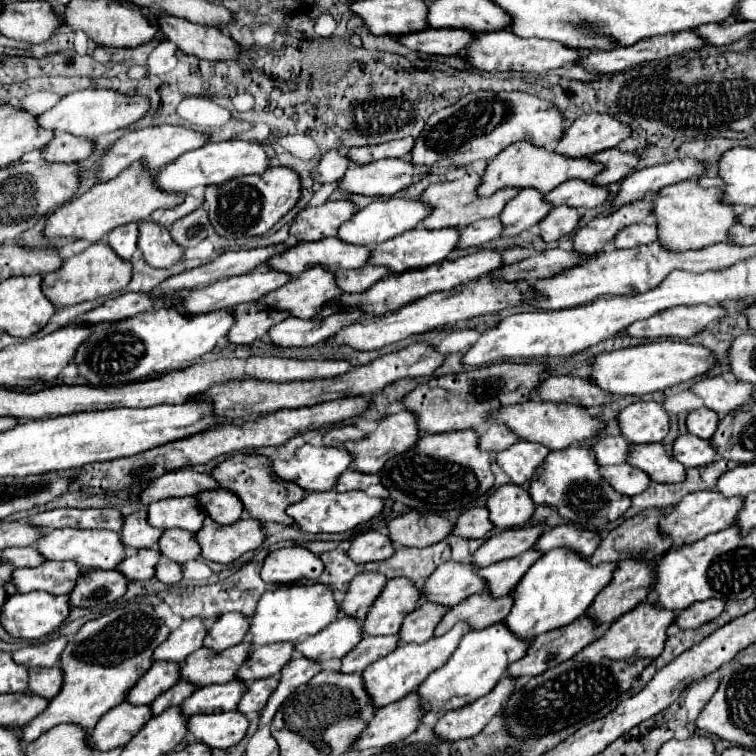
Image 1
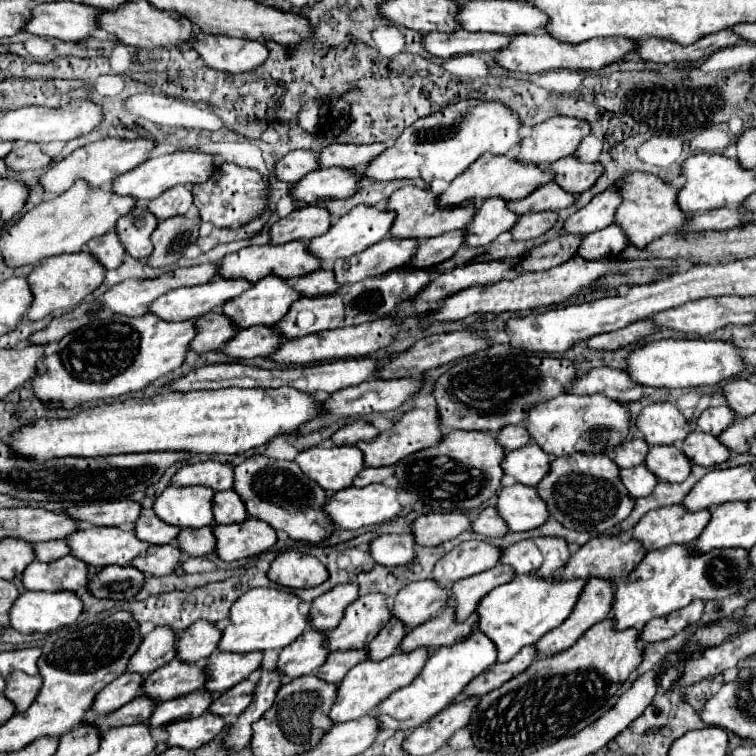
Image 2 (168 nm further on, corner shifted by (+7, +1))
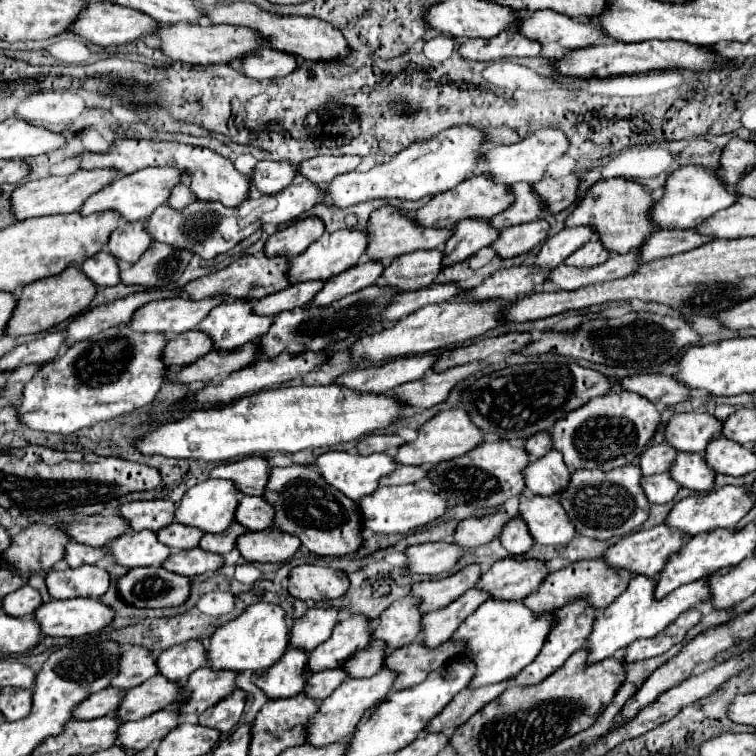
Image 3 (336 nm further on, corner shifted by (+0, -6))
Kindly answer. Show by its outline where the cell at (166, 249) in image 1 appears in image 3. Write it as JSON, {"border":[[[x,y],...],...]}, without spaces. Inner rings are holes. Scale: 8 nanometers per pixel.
{"border":[[[120,221],[116,231],[110,235],[108,249],[116,259],[136,263],[142,257],[142,253],[146,253],[150,243],[152,241],[150,235],[146,233],[146,223]]]}

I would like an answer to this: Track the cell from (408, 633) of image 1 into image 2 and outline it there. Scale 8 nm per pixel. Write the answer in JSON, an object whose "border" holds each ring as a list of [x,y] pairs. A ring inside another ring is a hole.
{"border":[[[387,622],[387,626],[367,644],[367,658],[369,660],[383,660],[391,654],[395,654],[399,642],[403,640],[403,626],[399,622]]]}

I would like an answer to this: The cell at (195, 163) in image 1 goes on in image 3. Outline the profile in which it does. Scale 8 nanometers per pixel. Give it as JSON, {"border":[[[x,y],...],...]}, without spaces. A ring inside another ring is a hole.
{"border":[[[146,167],[146,169],[140,169],[138,173],[118,177],[116,181],[106,185],[102,191],[94,193],[80,207],[80,213],[90,215],[90,213],[110,209],[110,211],[118,211],[126,221],[146,221],[146,217],[150,217],[150,213],[154,213],[154,209],[158,205],[164,205],[168,201],[172,189],[178,183],[182,183],[184,179],[186,179],[186,173],[182,173],[180,169],[174,169],[174,167]]]}

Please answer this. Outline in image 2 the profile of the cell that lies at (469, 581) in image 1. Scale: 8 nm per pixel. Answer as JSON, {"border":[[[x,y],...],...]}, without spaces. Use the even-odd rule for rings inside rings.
{"border":[[[419,580],[397,592],[391,616],[401,620],[405,628],[415,628],[449,604],[449,588],[439,588],[435,580]]]}

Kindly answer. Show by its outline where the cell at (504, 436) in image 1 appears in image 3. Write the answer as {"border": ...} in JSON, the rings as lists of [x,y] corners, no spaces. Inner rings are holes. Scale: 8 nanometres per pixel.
{"border":[[[536,433],[534,437],[524,439],[524,449],[530,455],[530,459],[540,459],[542,455],[546,455],[552,449],[550,433]]]}

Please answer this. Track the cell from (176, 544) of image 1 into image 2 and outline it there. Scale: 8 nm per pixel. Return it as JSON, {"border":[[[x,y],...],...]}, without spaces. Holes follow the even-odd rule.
{"border":[[[203,526],[199,530],[191,530],[191,528],[183,528],[179,532],[179,548],[189,554],[189,556],[203,556],[215,550],[215,534],[213,534],[213,526]]]}

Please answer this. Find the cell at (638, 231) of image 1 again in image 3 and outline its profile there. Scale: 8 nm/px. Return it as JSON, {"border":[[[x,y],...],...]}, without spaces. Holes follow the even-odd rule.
{"border":[[[596,237],[594,241],[588,241],[578,251],[574,251],[566,259],[566,265],[572,265],[572,267],[594,267],[594,265],[600,265],[600,263],[604,263],[608,259],[610,259],[610,251]]]}

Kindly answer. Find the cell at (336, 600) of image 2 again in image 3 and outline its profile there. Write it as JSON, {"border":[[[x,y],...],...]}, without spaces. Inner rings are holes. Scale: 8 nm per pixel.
{"border":[[[334,607],[308,609],[304,617],[294,621],[290,629],[290,643],[310,653],[316,645],[324,643],[330,637],[334,625],[338,623],[338,613],[340,611]]]}

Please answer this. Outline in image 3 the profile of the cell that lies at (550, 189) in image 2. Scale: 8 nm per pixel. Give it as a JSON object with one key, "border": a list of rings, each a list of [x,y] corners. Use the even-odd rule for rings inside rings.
{"border":[[[518,183],[518,185],[512,185],[510,189],[512,189],[512,195],[516,197],[516,201],[506,211],[502,211],[502,213],[498,213],[496,217],[490,219],[492,227],[504,229],[504,227],[530,223],[534,219],[544,217],[546,205],[534,193],[534,189],[532,189],[530,183]]]}

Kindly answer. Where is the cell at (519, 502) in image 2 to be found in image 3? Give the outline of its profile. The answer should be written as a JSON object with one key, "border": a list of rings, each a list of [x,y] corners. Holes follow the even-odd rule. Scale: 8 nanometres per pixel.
{"border":[[[520,495],[520,517],[526,521],[528,531],[536,543],[542,545],[566,545],[574,537],[574,525],[566,517],[560,501],[556,495],[550,497],[524,497]]]}

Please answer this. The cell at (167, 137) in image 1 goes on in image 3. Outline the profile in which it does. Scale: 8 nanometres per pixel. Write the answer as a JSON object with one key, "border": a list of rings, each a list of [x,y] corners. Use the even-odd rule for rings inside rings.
{"border":[[[78,169],[72,175],[52,175],[46,179],[28,181],[12,193],[14,215],[16,219],[28,219],[28,217],[40,217],[40,215],[58,215],[58,213],[78,211],[82,207],[82,201],[86,201],[86,197],[98,193],[98,189],[104,189],[116,177],[120,177],[116,169]]]}

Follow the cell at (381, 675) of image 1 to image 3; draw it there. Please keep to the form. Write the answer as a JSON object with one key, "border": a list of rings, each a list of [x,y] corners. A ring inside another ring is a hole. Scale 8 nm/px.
{"border":[[[382,669],[380,673],[376,673],[368,679],[352,679],[352,677],[346,679],[328,699],[324,699],[320,711],[310,721],[308,743],[310,745],[328,745],[328,743],[344,741],[344,737],[350,737],[350,733],[354,733],[354,727],[358,725],[362,715],[386,699],[386,695],[392,691],[392,685],[396,679],[398,679],[398,673],[394,673],[392,669]]]}

